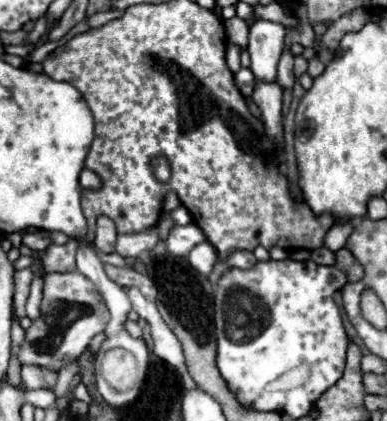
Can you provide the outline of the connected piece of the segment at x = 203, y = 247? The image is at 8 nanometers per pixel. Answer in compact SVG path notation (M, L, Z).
M201 242L201 244L197 244L197 246L189 252L187 260L189 260L189 264L191 264L197 272L201 272L201 274L207 276L207 274L211 272L213 264L217 262L217 252L215 252L215 248L213 248L209 242Z

